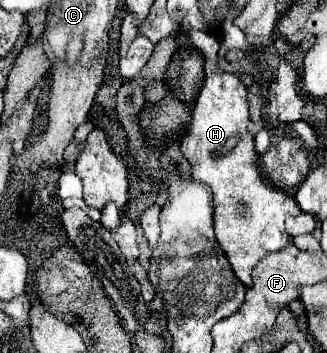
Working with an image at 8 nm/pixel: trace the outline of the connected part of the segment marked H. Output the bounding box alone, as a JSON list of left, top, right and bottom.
[181,31,301,287]

